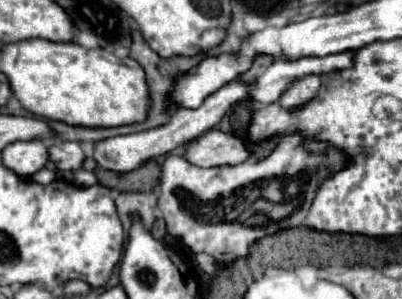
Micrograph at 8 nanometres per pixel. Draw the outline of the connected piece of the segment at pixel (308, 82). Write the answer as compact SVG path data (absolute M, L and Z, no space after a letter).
M306 75L302 79L296 79L294 83L290 83L290 87L282 93L280 97L280 105L284 109L296 109L302 107L304 103L308 103L310 99L316 97L320 89L320 77L318 75Z

